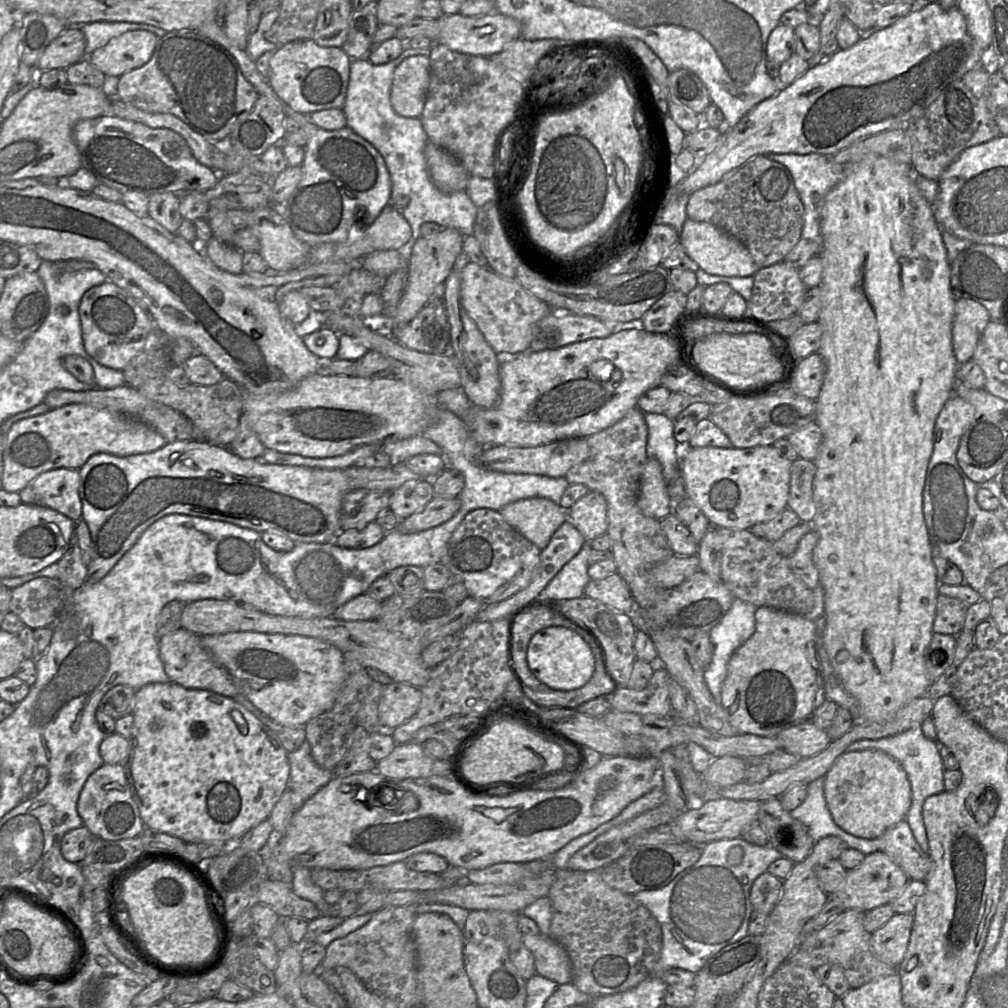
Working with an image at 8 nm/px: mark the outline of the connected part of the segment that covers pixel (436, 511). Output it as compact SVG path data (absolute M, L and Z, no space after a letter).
M434 496L422 510L400 520L396 530L402 533L416 533L436 527L452 518L459 508L458 496L451 499Z

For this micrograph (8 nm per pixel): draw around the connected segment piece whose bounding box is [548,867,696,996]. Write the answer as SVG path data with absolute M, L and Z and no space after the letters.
M566 867L556 868L548 897L552 906L549 936L566 949L572 962L572 982L582 992L591 996L619 993L651 977L659 977L668 985L694 987L695 973L662 964L660 960L662 929L650 910L637 902L632 895L607 885L601 877L600 870L578 871Z

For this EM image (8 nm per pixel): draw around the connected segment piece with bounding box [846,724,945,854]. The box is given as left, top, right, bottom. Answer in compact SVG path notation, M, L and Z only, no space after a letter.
M922 724L913 725L910 729L899 734L879 739L860 739L848 746L846 751L862 751L867 749L881 750L894 758L903 767L909 778L912 790L912 802L906 821L921 849L929 854L929 842L923 821L923 804L933 795L945 791L944 765L939 753L939 744L936 740L926 738L922 731Z

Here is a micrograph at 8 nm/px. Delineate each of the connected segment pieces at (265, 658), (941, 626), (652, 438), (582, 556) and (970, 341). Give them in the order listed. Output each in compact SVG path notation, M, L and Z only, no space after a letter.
M255 631L201 636L202 644L228 671L240 695L261 712L284 726L305 726L313 717L329 711L346 678L344 654L333 644L315 637Z
M939 594L933 632L958 636L964 629L969 605L957 598Z
M644 413L644 418L648 428L647 457L661 463L663 476L668 483L681 470L681 445L673 435L674 420L664 413Z
M586 541L581 550L560 569L537 598L560 601L582 597L590 580L587 570L592 549Z
M966 298L956 300L952 345L959 365L972 359L977 343L990 321L988 310L979 302Z

